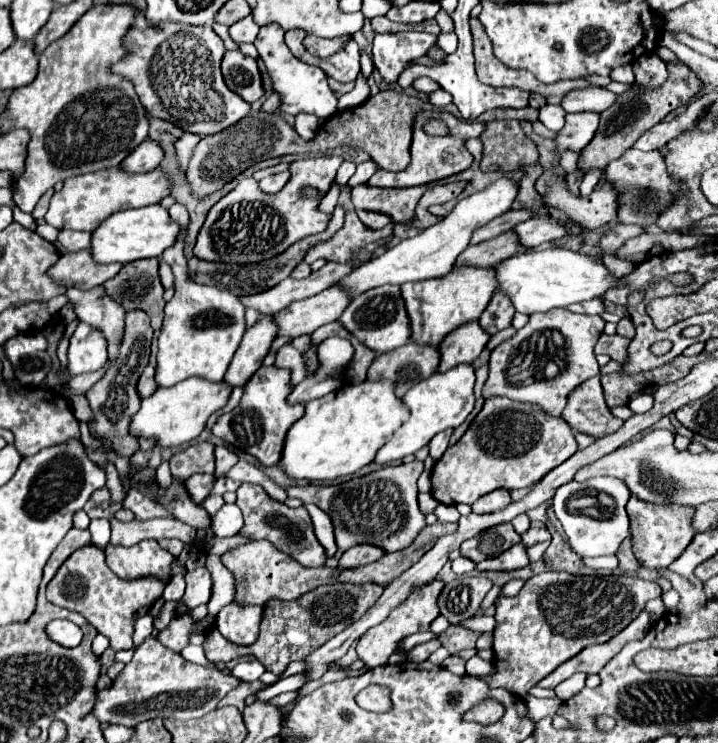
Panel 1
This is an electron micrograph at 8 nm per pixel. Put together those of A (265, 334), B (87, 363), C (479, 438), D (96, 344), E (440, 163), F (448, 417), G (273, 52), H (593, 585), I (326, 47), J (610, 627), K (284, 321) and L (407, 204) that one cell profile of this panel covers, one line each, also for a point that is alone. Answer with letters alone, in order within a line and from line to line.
A
B D
C
E
F
G
H J
I
K
L

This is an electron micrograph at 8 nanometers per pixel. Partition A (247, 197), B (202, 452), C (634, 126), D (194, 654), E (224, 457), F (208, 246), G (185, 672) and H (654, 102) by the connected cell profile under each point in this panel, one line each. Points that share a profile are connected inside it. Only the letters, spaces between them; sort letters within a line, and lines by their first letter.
A F
B
C H
D
E
G

